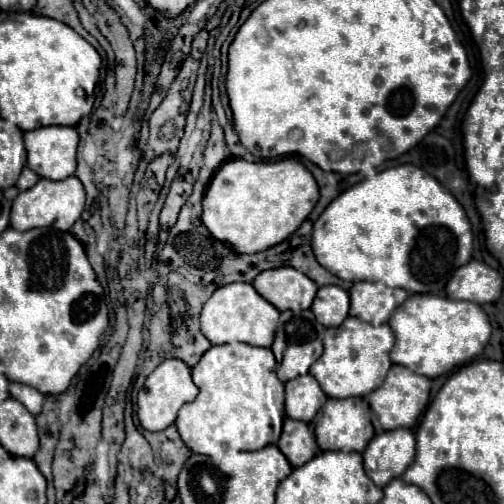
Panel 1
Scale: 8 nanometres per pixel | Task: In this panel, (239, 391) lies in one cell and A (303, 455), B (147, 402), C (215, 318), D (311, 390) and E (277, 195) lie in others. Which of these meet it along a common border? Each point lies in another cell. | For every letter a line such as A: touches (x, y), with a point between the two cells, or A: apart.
A: touches (281, 429)
B: touches (190, 400)
C: touches (242, 342)
D: touches (285, 400)
E: apart

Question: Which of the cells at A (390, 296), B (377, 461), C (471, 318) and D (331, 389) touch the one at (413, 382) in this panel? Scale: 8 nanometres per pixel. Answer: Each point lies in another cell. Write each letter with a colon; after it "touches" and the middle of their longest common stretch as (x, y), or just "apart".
A: apart
B: touches (394, 429)
C: touches (413, 371)
D: touches (381, 383)

